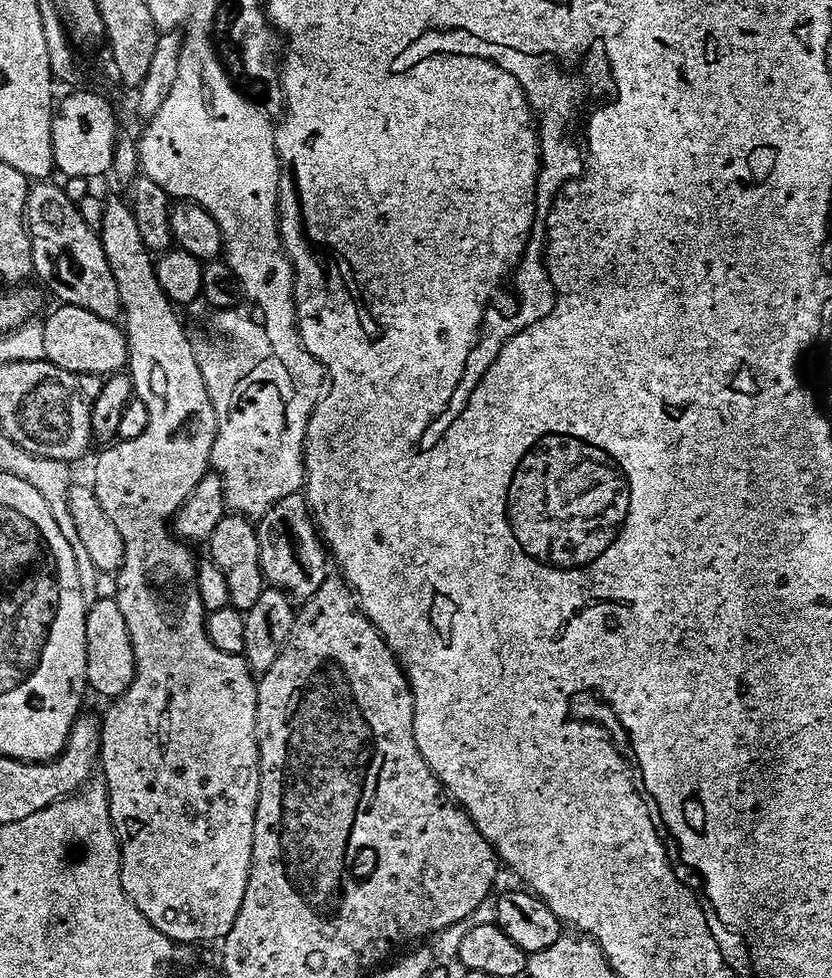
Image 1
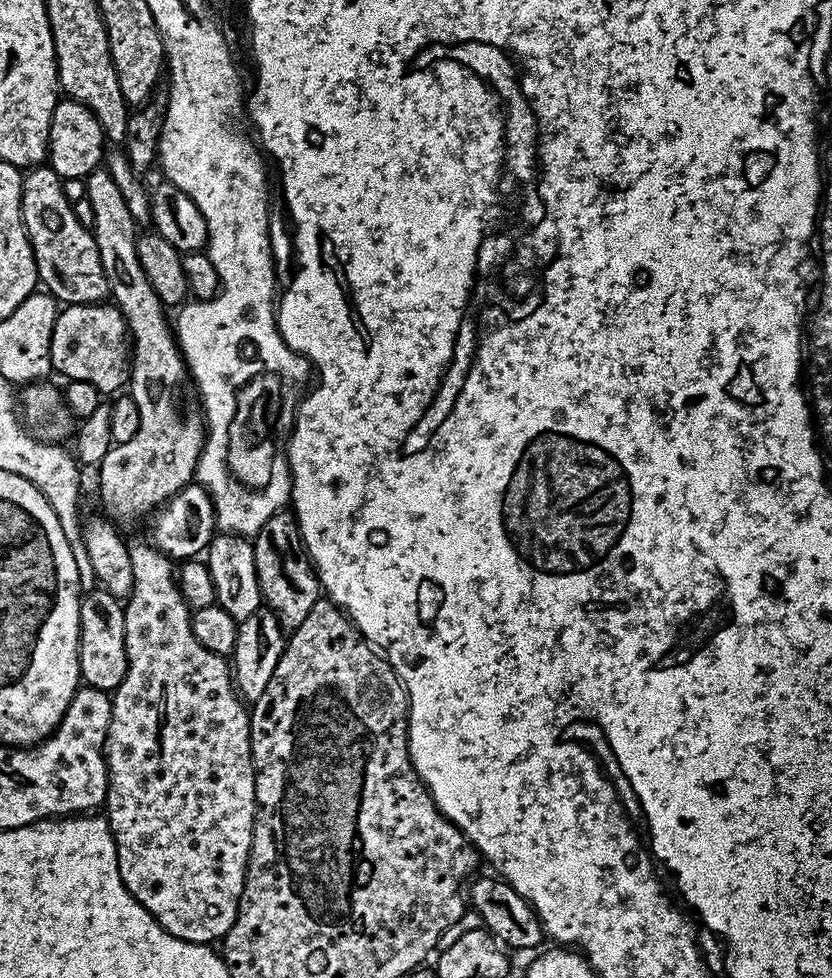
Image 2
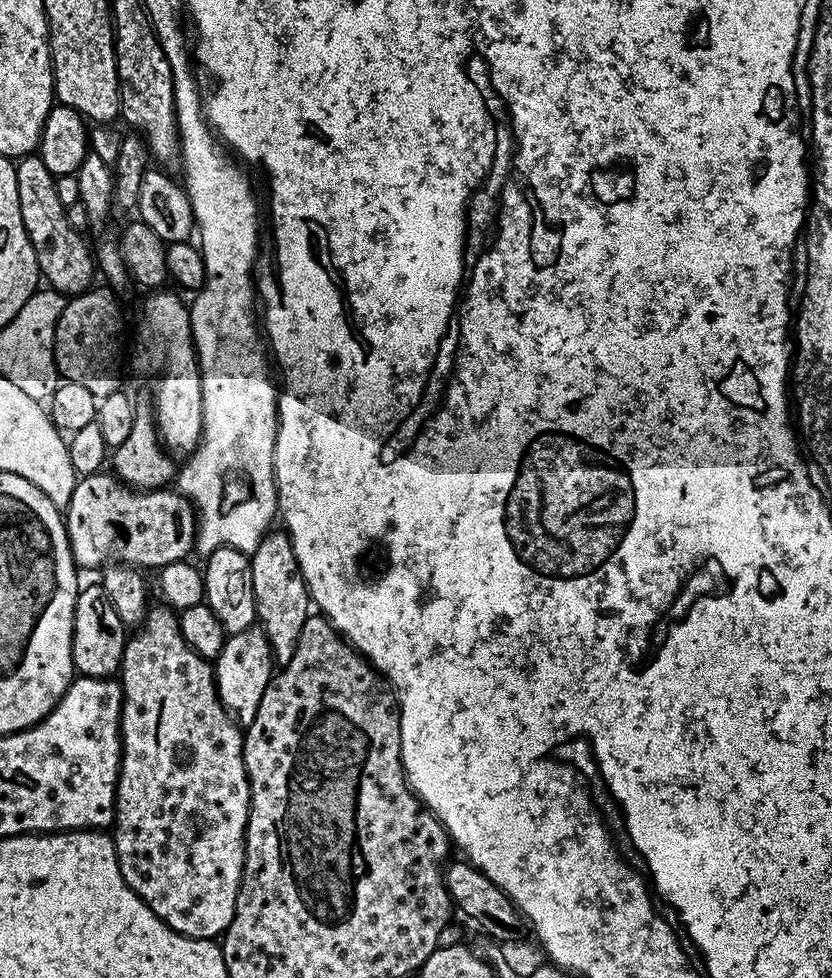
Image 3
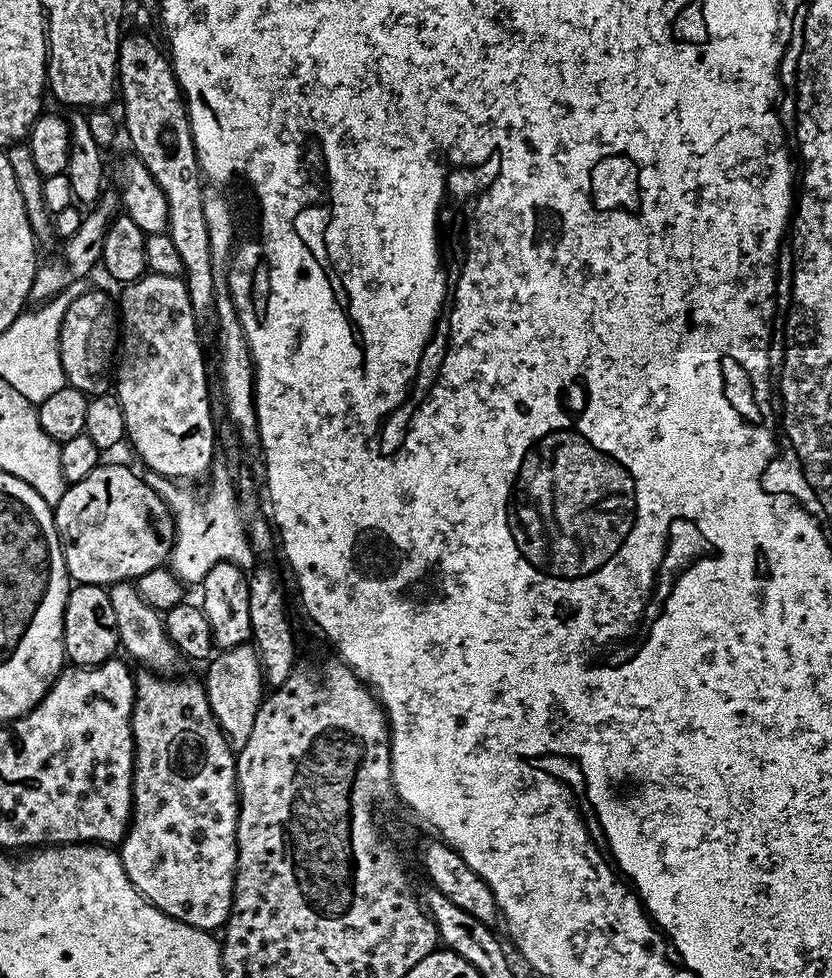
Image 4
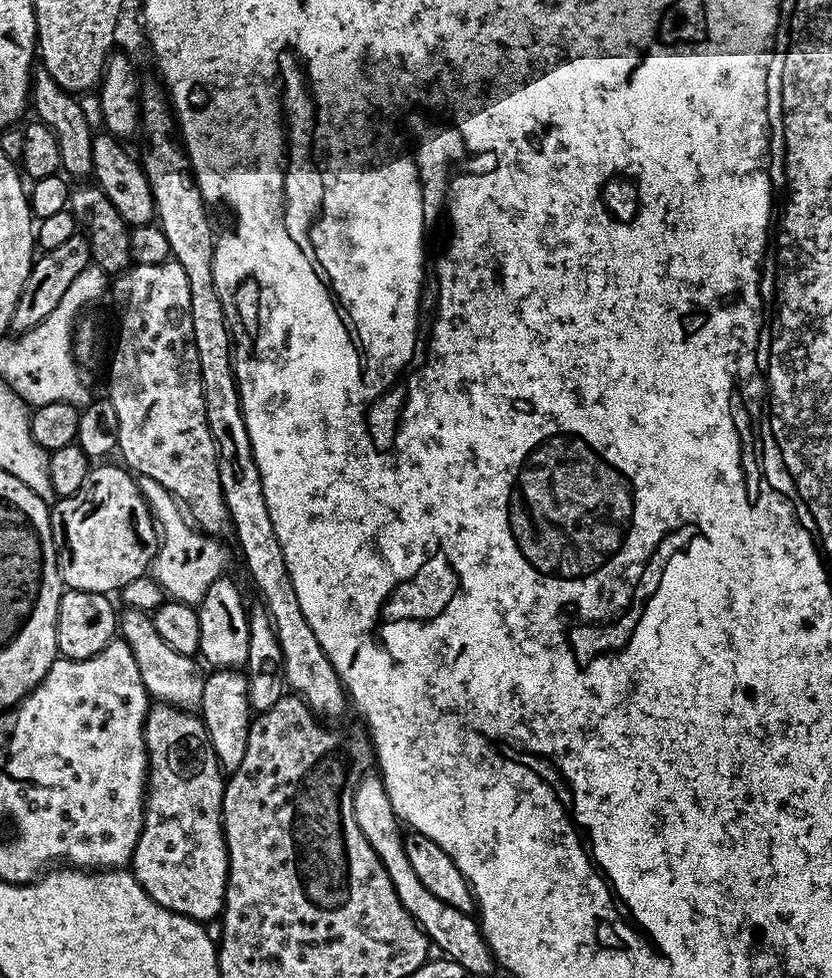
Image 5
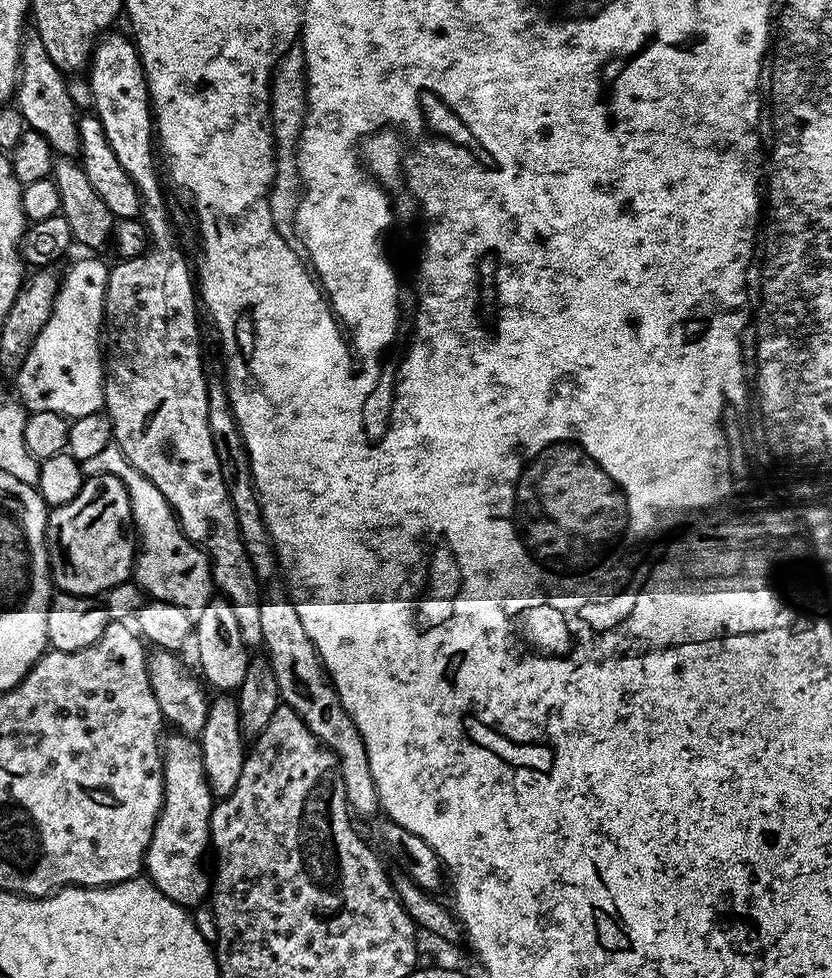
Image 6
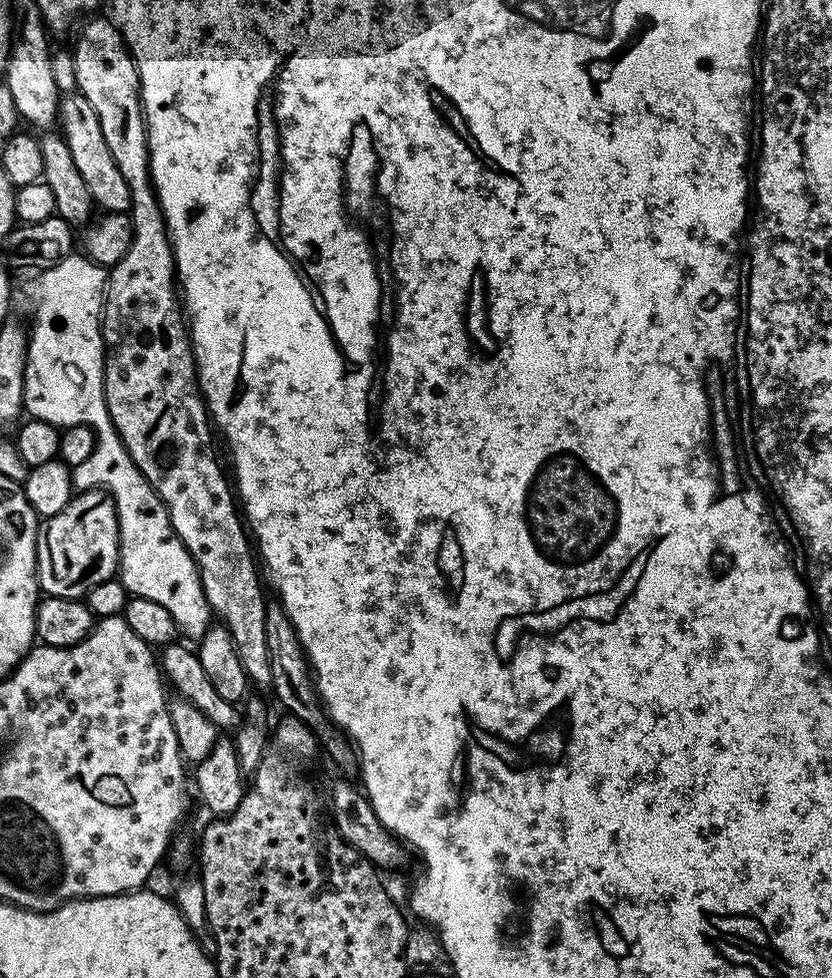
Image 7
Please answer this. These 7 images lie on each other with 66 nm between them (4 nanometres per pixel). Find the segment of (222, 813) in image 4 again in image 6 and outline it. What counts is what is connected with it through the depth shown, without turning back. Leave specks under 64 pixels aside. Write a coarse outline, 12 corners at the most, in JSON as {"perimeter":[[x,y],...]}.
{"perimeter":[[199,739],[162,740],[164,805],[144,855],[176,904],[210,896],[212,788]]}

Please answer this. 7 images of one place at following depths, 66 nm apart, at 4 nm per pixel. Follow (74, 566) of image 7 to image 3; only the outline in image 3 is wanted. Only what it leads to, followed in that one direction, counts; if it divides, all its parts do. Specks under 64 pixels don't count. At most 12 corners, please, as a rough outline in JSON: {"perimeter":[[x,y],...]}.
{"perimeter":[[81,477],[64,509],[72,560],[159,570],[195,549],[172,488]]}

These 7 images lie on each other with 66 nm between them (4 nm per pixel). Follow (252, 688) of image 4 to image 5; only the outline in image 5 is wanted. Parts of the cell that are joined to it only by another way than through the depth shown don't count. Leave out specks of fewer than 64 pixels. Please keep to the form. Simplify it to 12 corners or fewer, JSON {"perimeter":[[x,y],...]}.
{"perimeter":[[209,671],[198,715],[221,769],[242,766],[254,719],[248,677]]}

